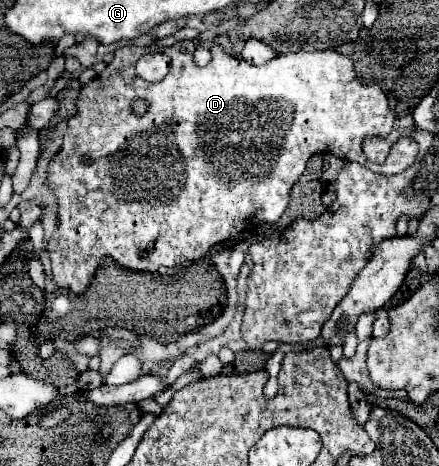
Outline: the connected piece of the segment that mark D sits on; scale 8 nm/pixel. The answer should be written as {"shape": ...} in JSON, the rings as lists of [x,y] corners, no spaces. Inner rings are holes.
{"shape":[[[180,40],[168,48],[156,48],[156,46],[122,46],[114,52],[114,60],[104,68],[102,74],[98,74],[92,82],[88,82],[86,86],[80,88],[80,96],[78,96],[78,112],[74,118],[68,120],[68,132],[64,136],[64,144],[62,150],[56,154],[54,162],[50,164],[48,170],[48,184],[50,188],[56,192],[58,198],[58,212],[60,212],[60,234],[52,236],[46,242],[46,248],[50,252],[50,260],[52,260],[52,276],[56,280],[56,284],[60,288],[70,288],[72,292],[82,294],[90,280],[96,274],[98,262],[102,258],[112,258],[114,262],[118,262],[124,268],[130,270],[140,270],[140,272],[154,272],[160,266],[176,266],[182,262],[190,262],[190,260],[200,260],[202,256],[208,254],[208,250],[222,242],[236,238],[240,232],[243,233],[248,228],[254,228],[254,224],[260,222],[276,222],[282,212],[288,206],[290,200],[290,190],[294,186],[294,182],[302,176],[304,168],[306,168],[306,158],[310,158],[316,152],[330,152],[338,158],[344,158],[348,162],[358,162],[366,168],[370,168],[372,172],[380,172],[380,174],[398,174],[408,170],[418,156],[418,144],[411,137],[407,136],[406,142],[396,142],[390,150],[390,154],[386,159],[386,166],[376,166],[372,162],[368,162],[362,154],[362,138],[366,134],[380,134],[386,136],[392,128],[394,128],[394,120],[396,114],[390,110],[388,106],[388,98],[382,92],[382,88],[378,88],[378,84],[364,84],[356,78],[354,72],[354,64],[348,56],[336,52],[336,50],[322,50],[322,52],[296,52],[296,54],[280,54],[274,60],[262,64],[262,66],[252,66],[248,62],[244,62],[242,58],[234,58],[230,54],[226,54],[220,46],[212,48],[212,60],[208,66],[198,68],[192,60],[196,46],[192,40]],[[148,52],[162,52],[172,60],[170,72],[164,78],[164,82],[158,84],[148,84],[142,78],[136,76],[134,66],[138,62],[140,56],[148,54]],[[144,98],[150,102],[150,110],[144,116],[134,116],[132,114],[132,102]]]}

